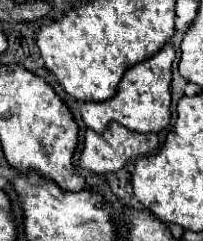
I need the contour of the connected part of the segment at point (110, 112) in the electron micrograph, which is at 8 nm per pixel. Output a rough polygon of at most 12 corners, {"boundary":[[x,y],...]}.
{"boundary":[[168,42],[126,70],[118,92],[84,102],[94,132],[118,122],[160,132],[170,122],[176,52]]}

